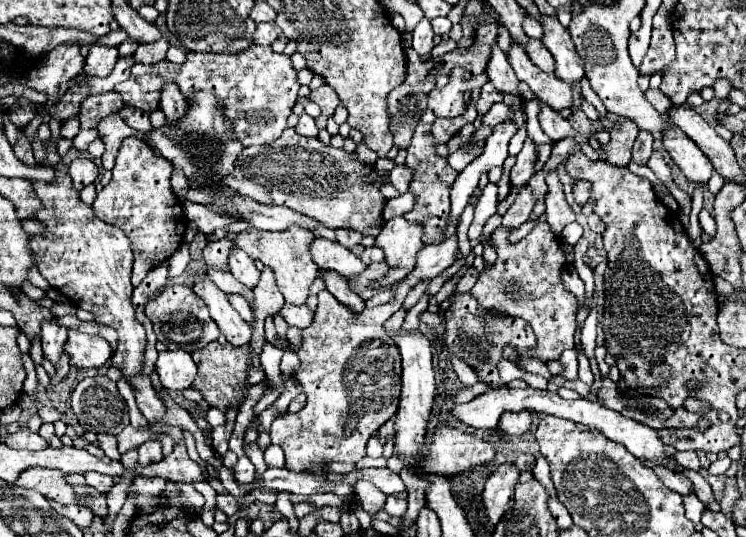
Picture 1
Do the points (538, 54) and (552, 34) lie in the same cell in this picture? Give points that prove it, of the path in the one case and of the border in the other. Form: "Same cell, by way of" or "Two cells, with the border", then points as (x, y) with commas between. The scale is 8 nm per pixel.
Two cells, with the border (540, 39), (541, 43), (544, 43), (546, 45), (546, 48), (549, 50), (549, 53), (551, 53), (551, 55), (553, 55), (554, 57), (555, 72)

